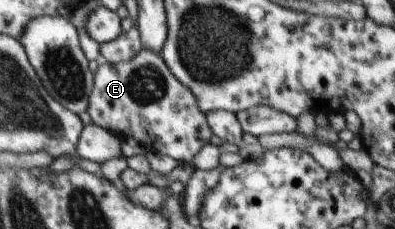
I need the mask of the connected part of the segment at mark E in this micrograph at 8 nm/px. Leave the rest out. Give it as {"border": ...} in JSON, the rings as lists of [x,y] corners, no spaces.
{"border":[[[142,48],[137,56],[134,56],[130,61],[120,62],[117,64],[111,64],[104,61],[100,61],[98,66],[98,71],[94,75],[94,88],[90,94],[89,103],[88,103],[88,113],[92,118],[92,122],[102,126],[107,130],[111,130],[121,141],[127,140],[127,137],[135,139],[141,146],[148,148],[149,151],[160,152],[161,154],[167,154],[171,158],[175,158],[179,164],[189,164],[194,159],[194,156],[211,140],[214,132],[209,126],[206,114],[199,108],[199,105],[196,101],[196,96],[186,87],[181,84],[180,80],[177,80],[173,73],[169,70],[167,63],[164,61],[164,58],[161,56],[161,53]]]}

